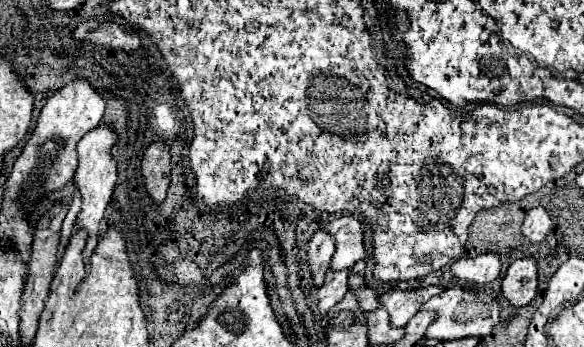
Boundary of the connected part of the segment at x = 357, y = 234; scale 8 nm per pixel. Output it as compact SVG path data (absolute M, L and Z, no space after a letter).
M339 216L321 228L335 238L335 254L331 258L331 270L345 270L357 260L365 258L363 248L363 226L353 216Z

